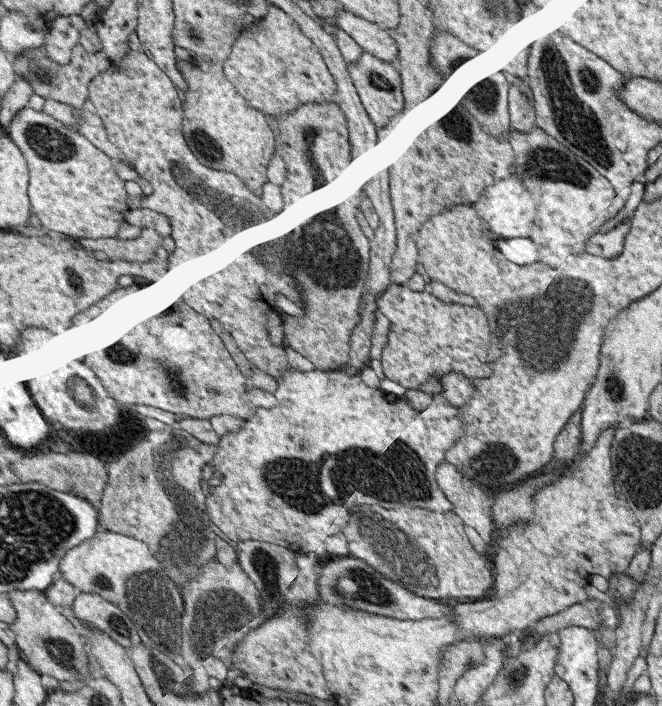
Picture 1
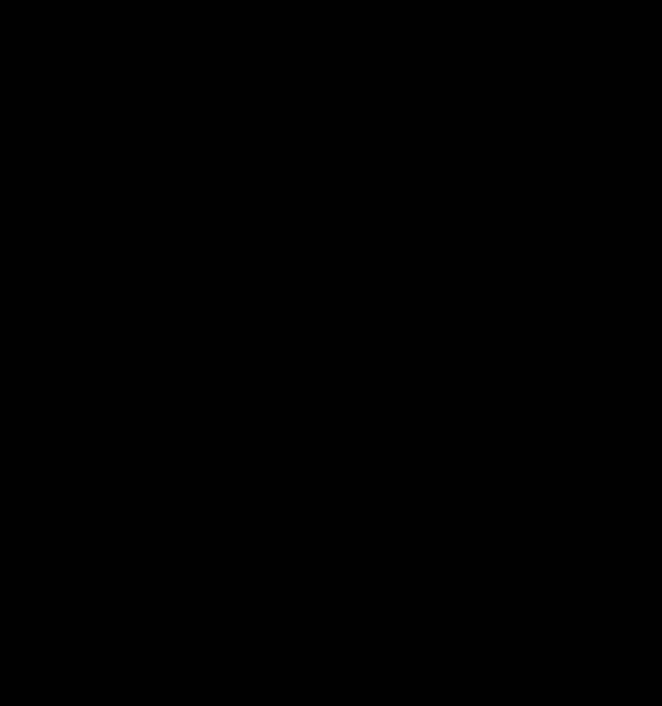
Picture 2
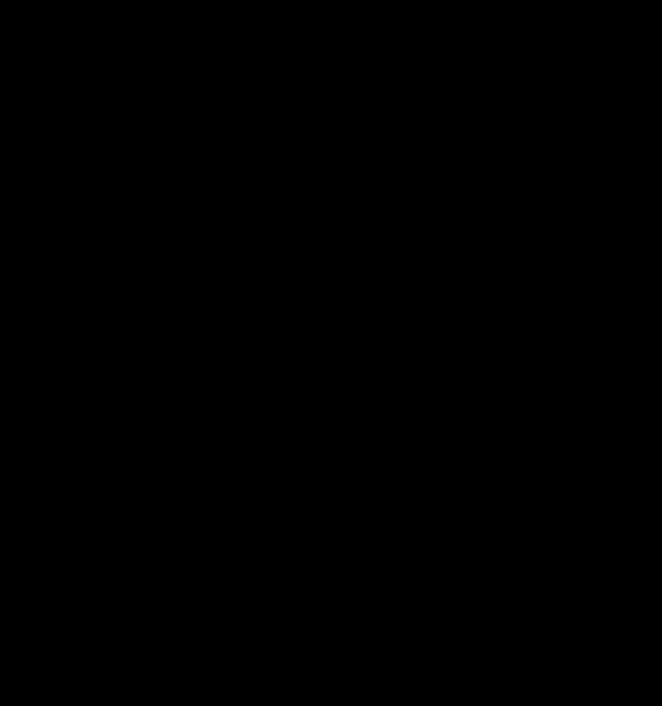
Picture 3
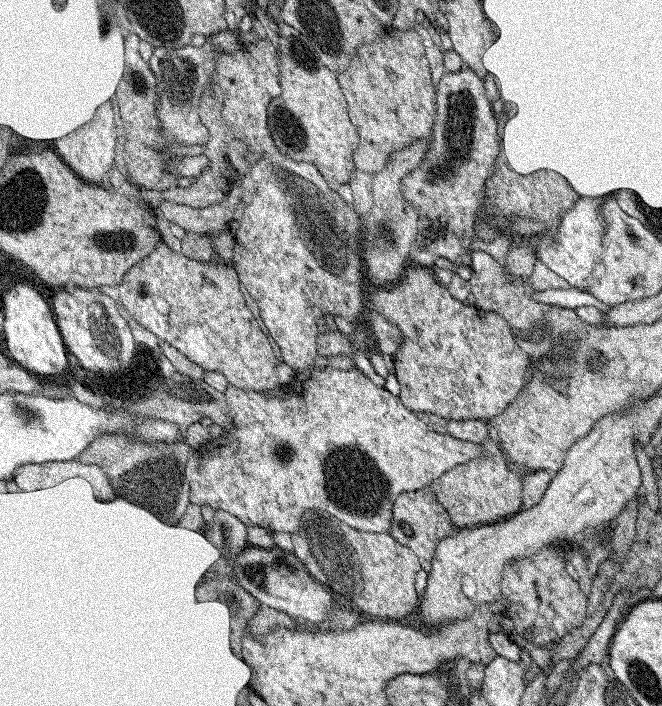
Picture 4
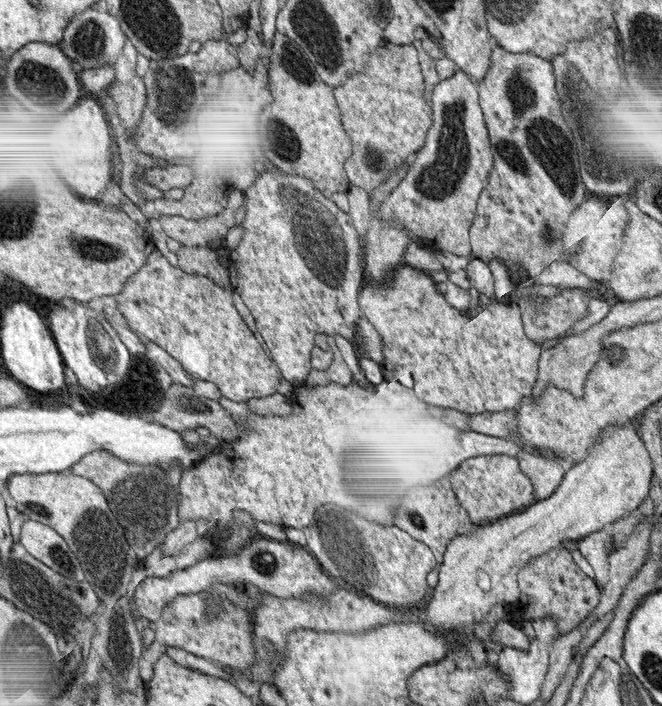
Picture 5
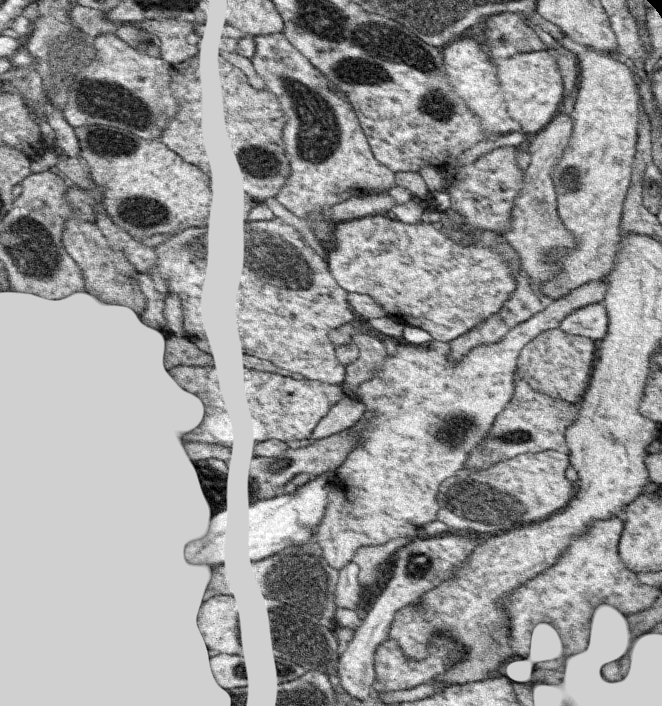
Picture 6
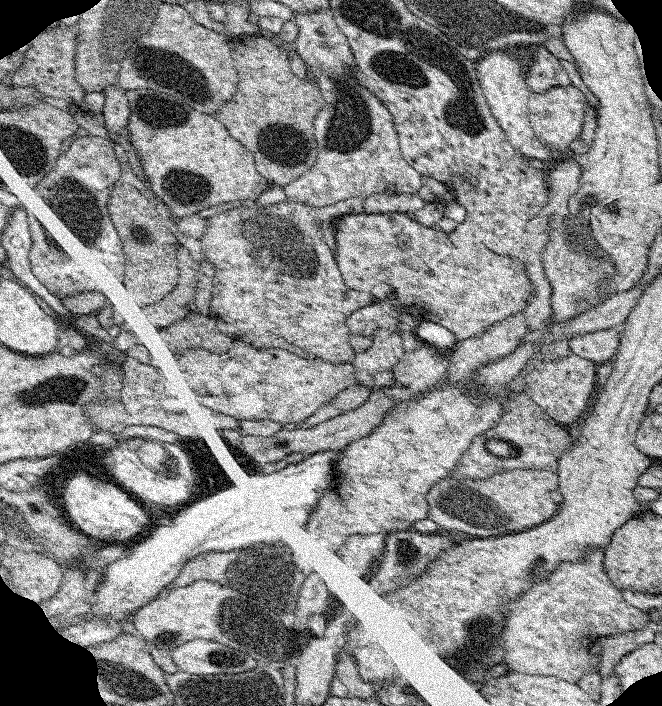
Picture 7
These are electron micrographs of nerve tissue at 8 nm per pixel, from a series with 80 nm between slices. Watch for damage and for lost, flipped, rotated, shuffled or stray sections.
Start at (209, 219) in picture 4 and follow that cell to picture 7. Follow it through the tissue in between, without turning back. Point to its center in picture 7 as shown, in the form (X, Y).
(175, 307)

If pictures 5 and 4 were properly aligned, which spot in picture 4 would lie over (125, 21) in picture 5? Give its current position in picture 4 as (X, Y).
(134, 13)

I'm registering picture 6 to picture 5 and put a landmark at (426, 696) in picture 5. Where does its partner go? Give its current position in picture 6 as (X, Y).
(635, 565)

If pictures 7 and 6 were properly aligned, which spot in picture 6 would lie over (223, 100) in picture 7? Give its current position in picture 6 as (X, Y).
(176, 126)

